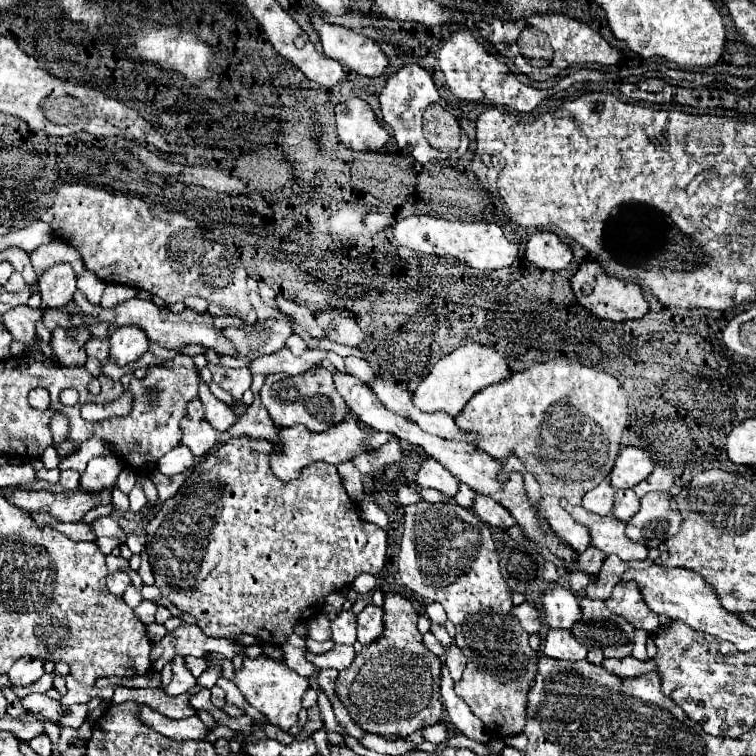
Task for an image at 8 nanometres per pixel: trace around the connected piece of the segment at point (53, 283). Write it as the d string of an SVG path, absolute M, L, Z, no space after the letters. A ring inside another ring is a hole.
M53 265L39 277L39 289L47 307L65 307L75 293L75 273L71 265Z

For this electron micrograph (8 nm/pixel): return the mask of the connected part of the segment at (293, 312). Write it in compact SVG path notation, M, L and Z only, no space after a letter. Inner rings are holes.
M281 296L275 298L275 303L279 305L281 313L293 318L293 320L308 331L311 336L319 339L325 338L325 330L318 326L315 315L309 311L309 309Z

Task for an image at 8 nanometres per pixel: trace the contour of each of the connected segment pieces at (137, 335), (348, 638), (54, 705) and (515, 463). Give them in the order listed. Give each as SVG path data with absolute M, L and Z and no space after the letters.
M119 327L111 333L109 361L119 367L127 367L135 363L147 351L147 347L147 337L139 327Z
M343 611L339 613L333 621L331 621L331 631L333 631L333 641L337 645L353 645L357 641L357 621L355 615L351 611Z
M31 693L27 697L21 699L21 705L23 709L27 709L29 713L39 713L51 721L59 721L59 717L67 711L67 707L63 707L59 701L53 701L41 693Z
M503 457L503 459L497 459L501 463L501 473L499 473L499 483L505 485L507 477L513 473L513 471L525 471L523 463L515 457Z

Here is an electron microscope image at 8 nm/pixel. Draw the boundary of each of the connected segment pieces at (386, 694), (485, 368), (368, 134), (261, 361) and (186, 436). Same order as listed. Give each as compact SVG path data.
M397 593L385 595L383 611L383 637L363 647L355 661L347 669L339 671L337 693L351 719L361 725L363 731L385 739L397 739L441 721L441 659L423 645L417 629L417 609L405 597Z
M467 343L459 349L455 349L449 355L443 355L433 369L429 371L429 375L419 383L419 387L413 391L413 405L425 413L435 413L435 411L445 411L451 417L457 417L463 407L467 405L467 401L481 389L499 383L507 377L509 367L505 357L501 357L497 351L493 351L491 347L485 345L477 345L477 343Z
M355 97L335 107L335 121L339 141L353 151L379 151L387 141L389 133L379 125L371 107Z
M281 349L271 355L263 355L255 361L251 361L247 367L251 375L271 375L271 373L287 373L287 375L299 375L309 371L311 365L317 365L325 359L325 351L313 351L307 349L301 357L295 357L289 349Z
M199 399L187 405L186 414L180 422L183 433L181 443L186 445L196 458L203 457L217 443L217 431L205 419L205 411Z

